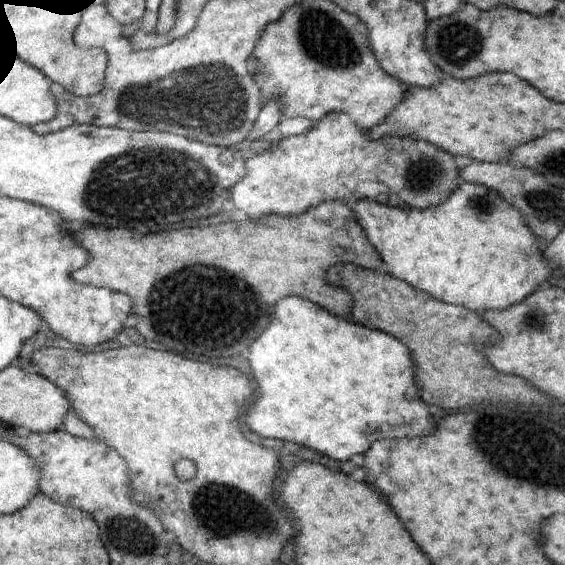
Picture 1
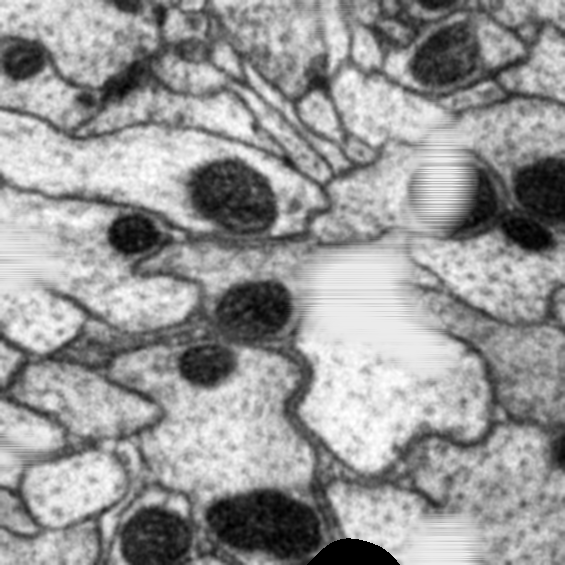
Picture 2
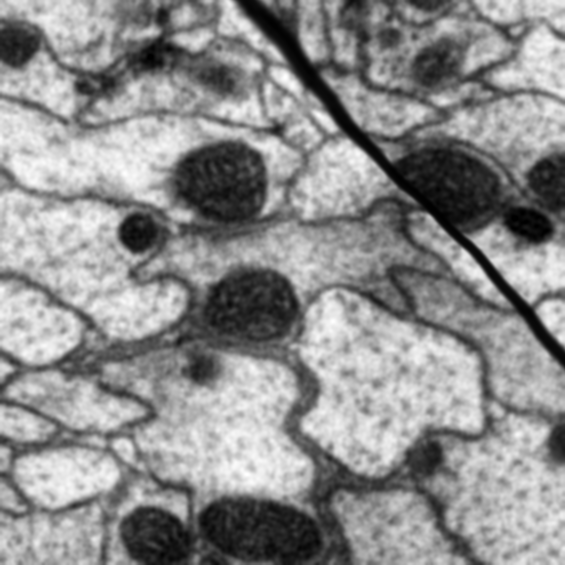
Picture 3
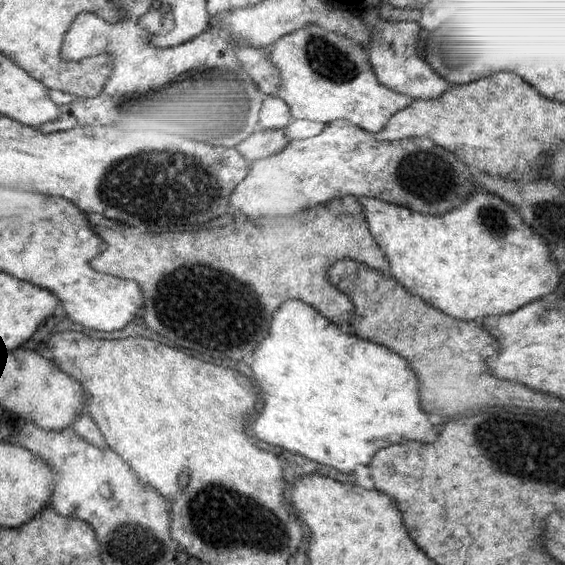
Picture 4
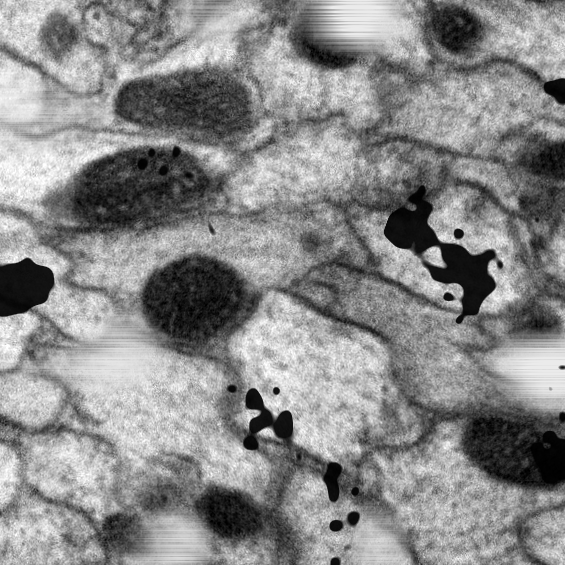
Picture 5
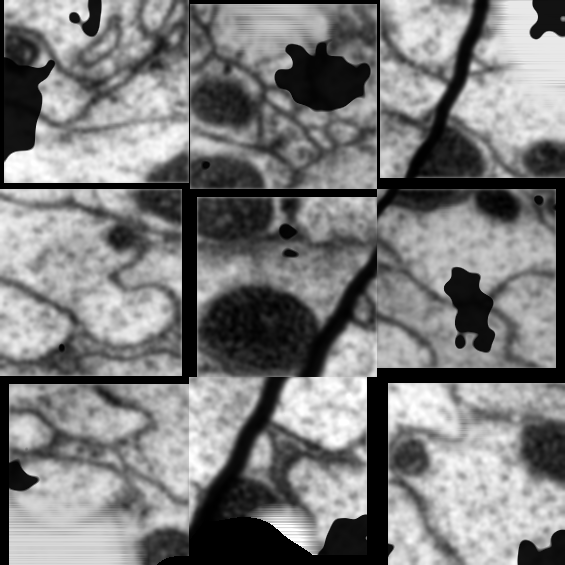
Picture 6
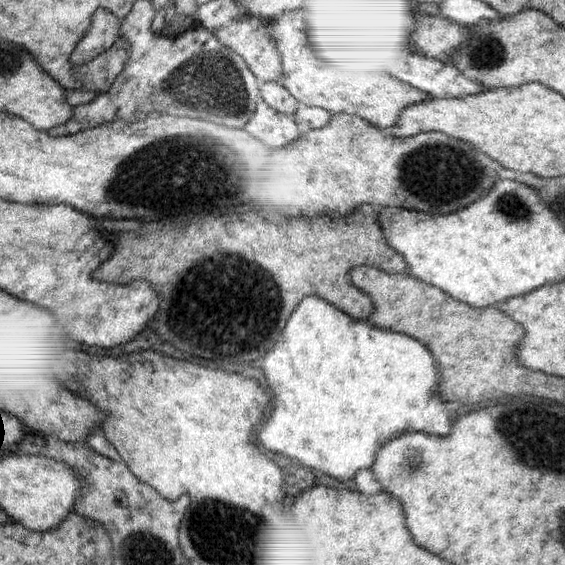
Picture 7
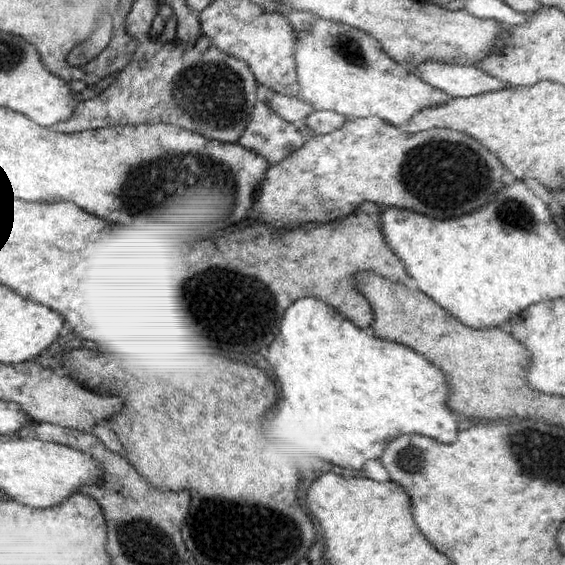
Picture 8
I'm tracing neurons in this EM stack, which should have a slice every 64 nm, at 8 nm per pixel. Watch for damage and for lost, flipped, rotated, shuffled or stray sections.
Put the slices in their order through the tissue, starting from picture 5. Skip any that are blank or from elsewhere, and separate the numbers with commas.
5, 1, 4, 7, 8, 6, 3, 2

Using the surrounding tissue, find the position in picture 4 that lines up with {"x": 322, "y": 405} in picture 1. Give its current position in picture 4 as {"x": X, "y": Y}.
{"x": 316, "y": 416}

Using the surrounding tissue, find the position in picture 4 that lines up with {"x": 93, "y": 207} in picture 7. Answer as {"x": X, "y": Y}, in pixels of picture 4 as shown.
{"x": 92, "y": 203}

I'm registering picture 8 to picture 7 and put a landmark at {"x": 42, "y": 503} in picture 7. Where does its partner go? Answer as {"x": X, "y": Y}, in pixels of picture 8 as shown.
{"x": 32, "y": 481}

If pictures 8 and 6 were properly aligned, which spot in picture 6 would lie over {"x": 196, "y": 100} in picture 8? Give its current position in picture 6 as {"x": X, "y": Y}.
{"x": 207, "y": 108}

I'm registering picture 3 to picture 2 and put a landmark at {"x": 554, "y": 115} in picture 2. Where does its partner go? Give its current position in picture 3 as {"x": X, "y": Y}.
{"x": 560, "y": 112}

